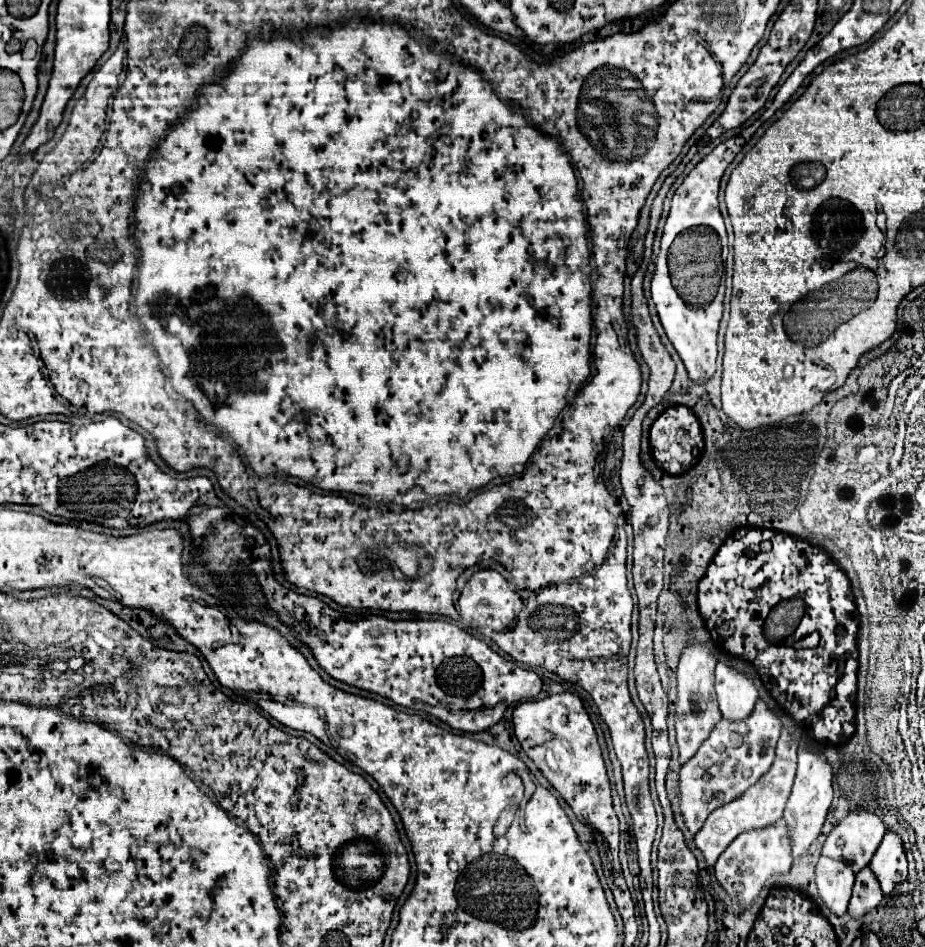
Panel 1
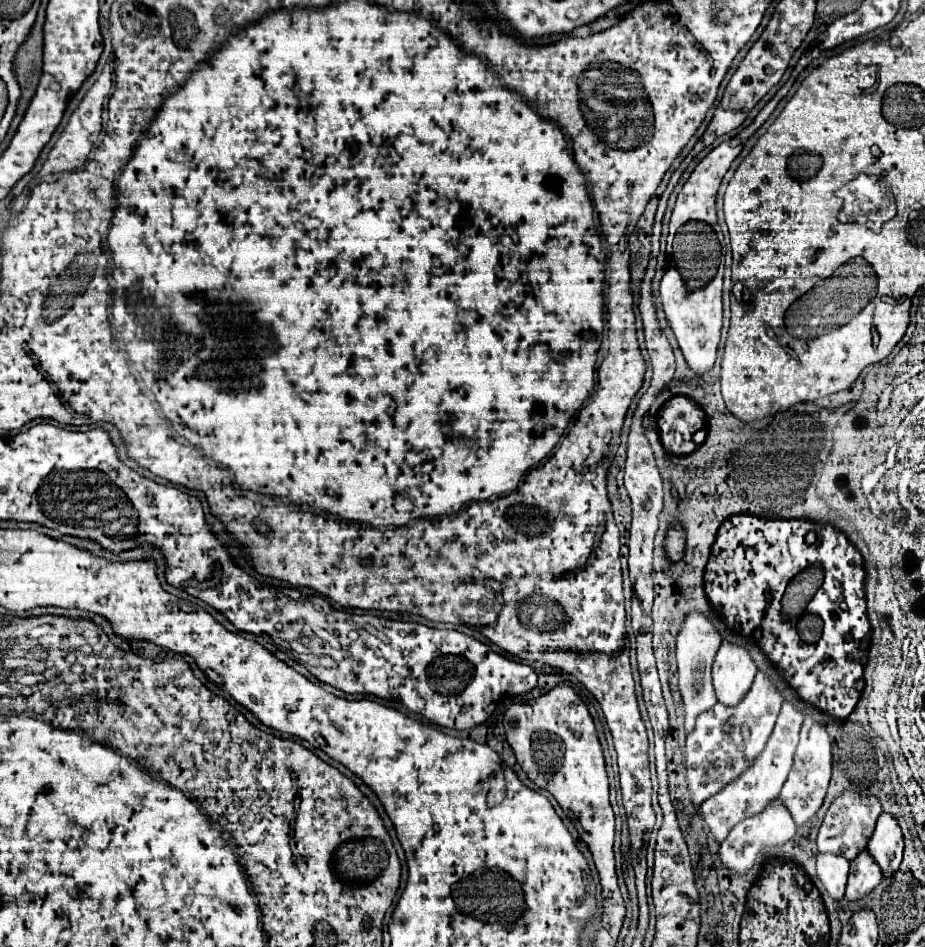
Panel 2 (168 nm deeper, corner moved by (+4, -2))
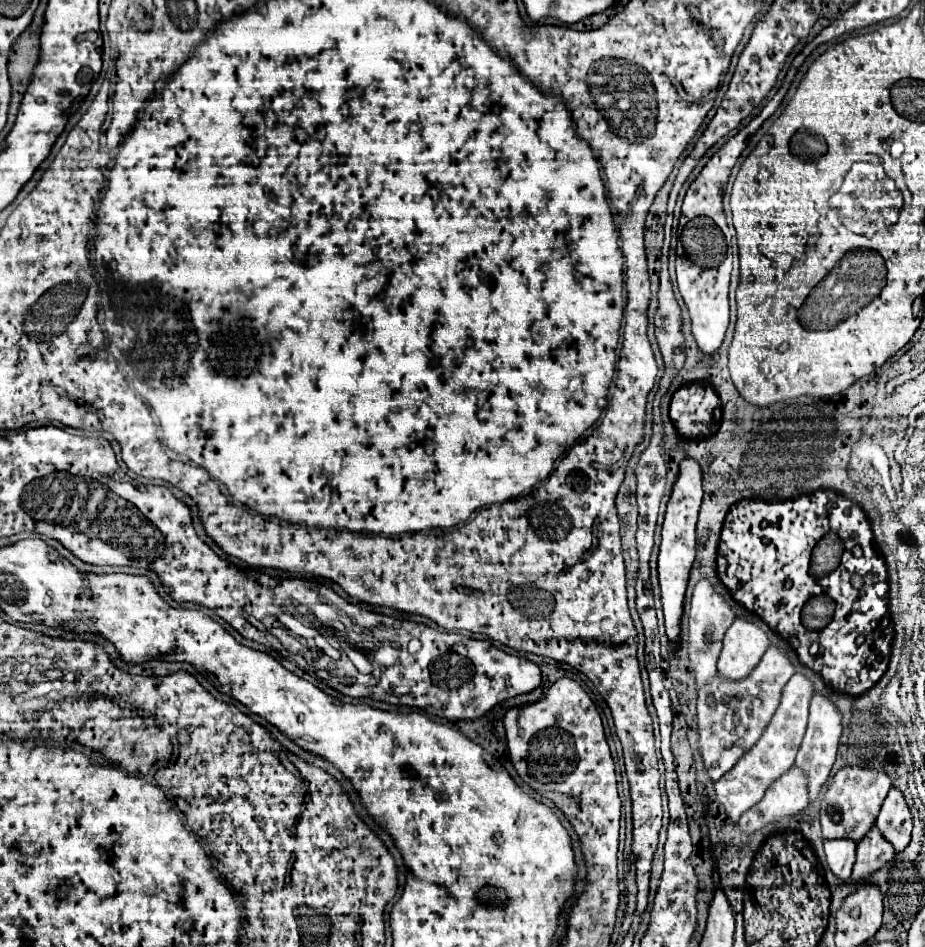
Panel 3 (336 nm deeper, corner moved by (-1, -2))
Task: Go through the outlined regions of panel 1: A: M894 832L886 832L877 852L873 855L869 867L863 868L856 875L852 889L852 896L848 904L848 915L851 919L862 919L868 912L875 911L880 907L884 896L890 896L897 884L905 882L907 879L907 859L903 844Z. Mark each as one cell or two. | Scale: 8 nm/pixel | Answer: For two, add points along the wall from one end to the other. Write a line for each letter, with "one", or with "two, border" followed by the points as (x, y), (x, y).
A: two, border (869, 867), (876, 881), (884, 895)

